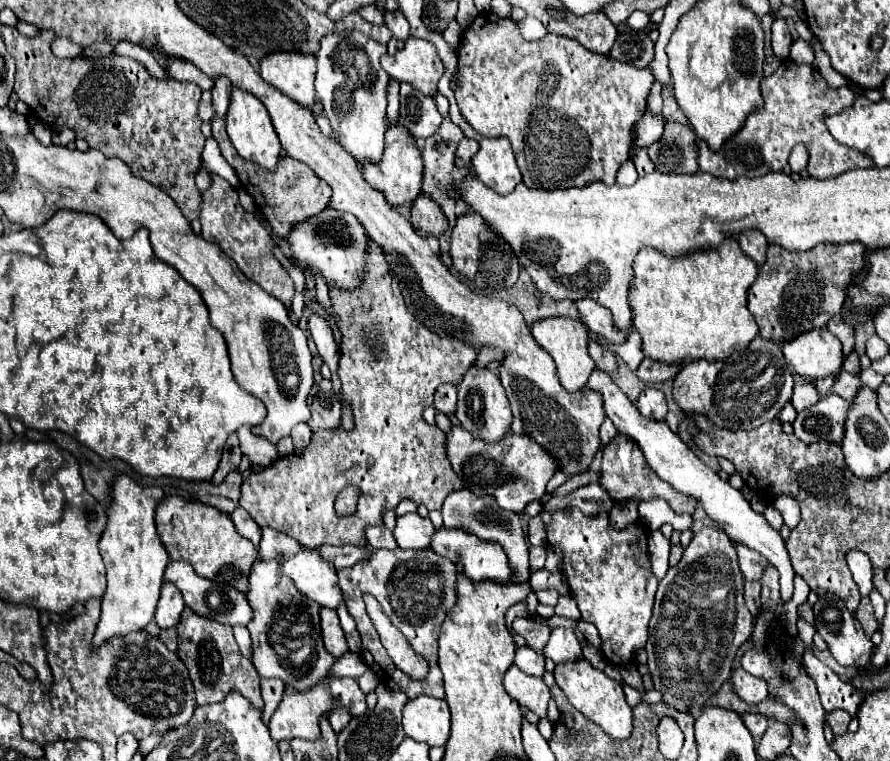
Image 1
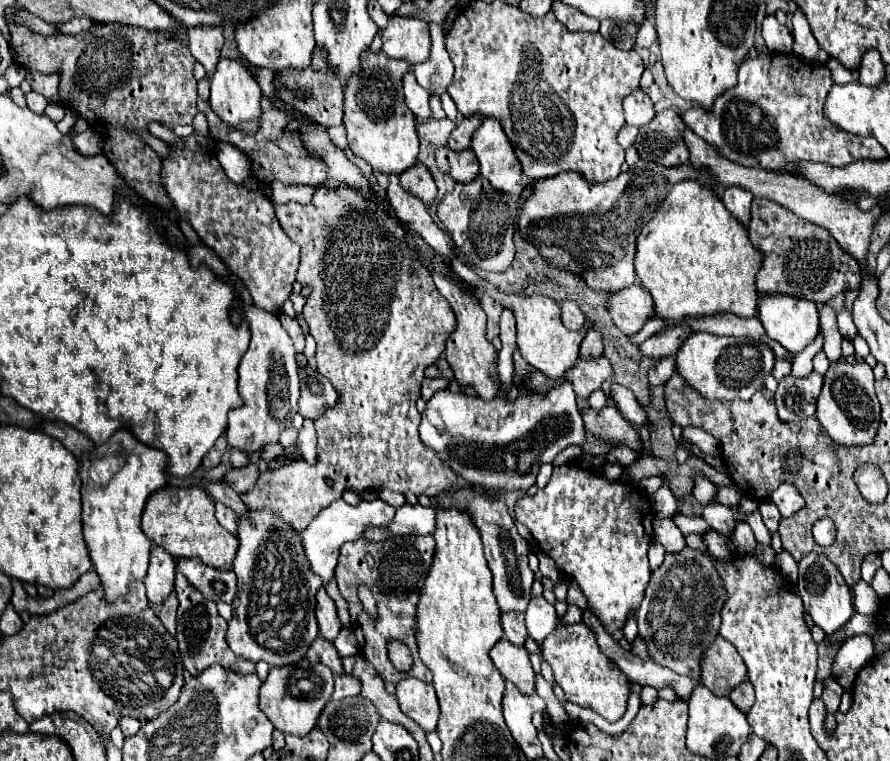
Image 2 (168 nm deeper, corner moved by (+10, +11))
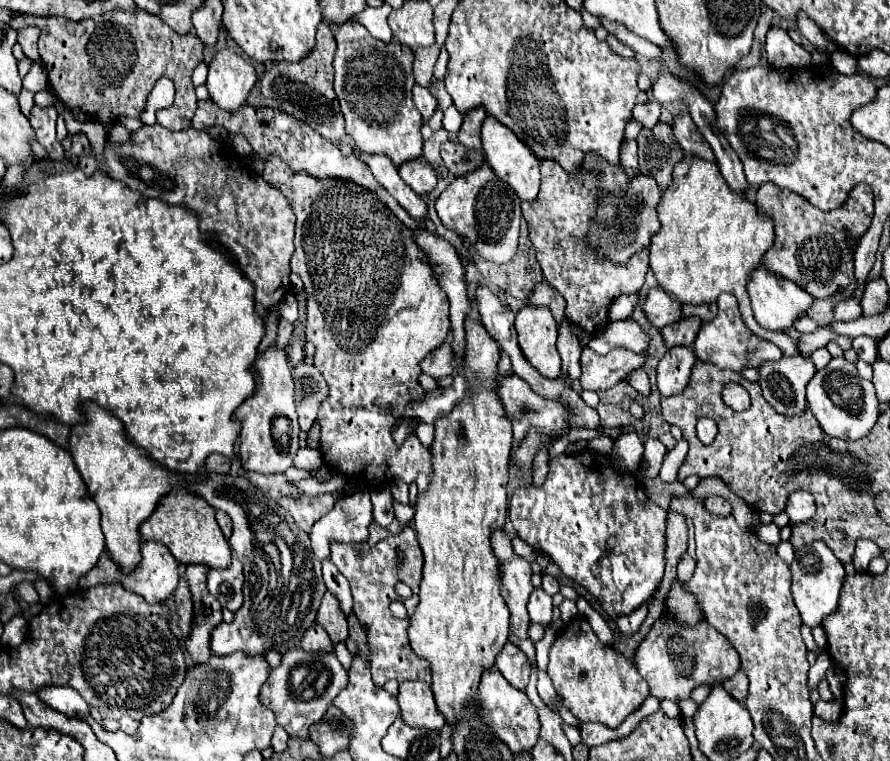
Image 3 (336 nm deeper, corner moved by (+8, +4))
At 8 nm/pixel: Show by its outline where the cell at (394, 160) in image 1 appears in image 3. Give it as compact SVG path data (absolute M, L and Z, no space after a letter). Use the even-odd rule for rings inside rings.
M360 22L338 28L334 38L338 44L334 56L334 92L346 118L346 132L362 152L384 154L394 166L420 158L422 116L412 100L412 50L396 44L396 40L382 42L372 38Z

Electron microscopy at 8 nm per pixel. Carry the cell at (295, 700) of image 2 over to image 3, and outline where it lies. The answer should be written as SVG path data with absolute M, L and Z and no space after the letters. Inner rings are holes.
M292 648L282 656L278 668L270 670L270 676L262 688L262 702L276 714L280 726L286 728L290 736L308 738L310 724L322 720L324 712L344 688L348 680L348 672L338 662L334 652L304 652L302 648Z

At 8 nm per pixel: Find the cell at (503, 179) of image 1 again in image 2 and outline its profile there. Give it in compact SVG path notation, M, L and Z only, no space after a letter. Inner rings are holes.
M486 119L480 125L472 137L472 149L480 161L480 175L488 179L494 189L522 195L522 167L496 119Z

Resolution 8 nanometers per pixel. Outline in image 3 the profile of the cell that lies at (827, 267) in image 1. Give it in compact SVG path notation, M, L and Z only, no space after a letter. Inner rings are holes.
M764 184L758 188L756 204L760 210L772 214L776 222L774 246L764 254L762 260L770 272L794 280L814 298L828 298L854 282L854 252L848 240L862 236L872 222L874 196L868 184L856 184L848 196L848 202L842 204L842 208L830 212L822 212L796 192L788 192L776 184Z

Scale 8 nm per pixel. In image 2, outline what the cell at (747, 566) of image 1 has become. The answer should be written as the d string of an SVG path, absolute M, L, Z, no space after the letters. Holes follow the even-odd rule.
M712 503L706 505L702 509L702 519L720 535L724 537L732 537L734 529L736 529L736 521L734 521L734 513L728 505L722 503Z

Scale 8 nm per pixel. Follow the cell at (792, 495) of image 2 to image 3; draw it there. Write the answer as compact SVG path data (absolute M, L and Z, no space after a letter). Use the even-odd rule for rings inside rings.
M804 490L792 492L788 496L788 502L786 502L786 512L788 512L792 524L808 522L814 516L814 512L816 512L814 498L808 492L804 492Z

